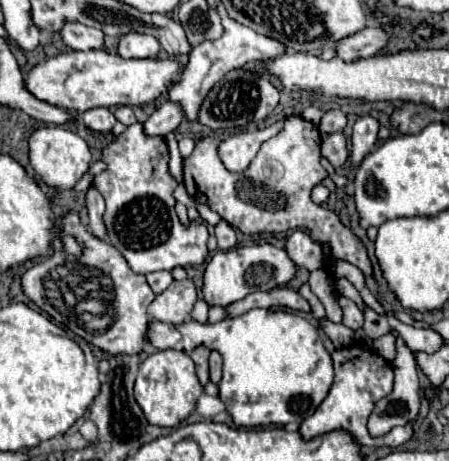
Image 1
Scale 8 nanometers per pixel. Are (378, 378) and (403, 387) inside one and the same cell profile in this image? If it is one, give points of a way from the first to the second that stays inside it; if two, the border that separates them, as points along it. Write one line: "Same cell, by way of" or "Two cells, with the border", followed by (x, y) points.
Two cells, with the border (391, 363), (395, 373), (393, 391), (390, 395), (376, 403), (367, 424), (371, 434)

